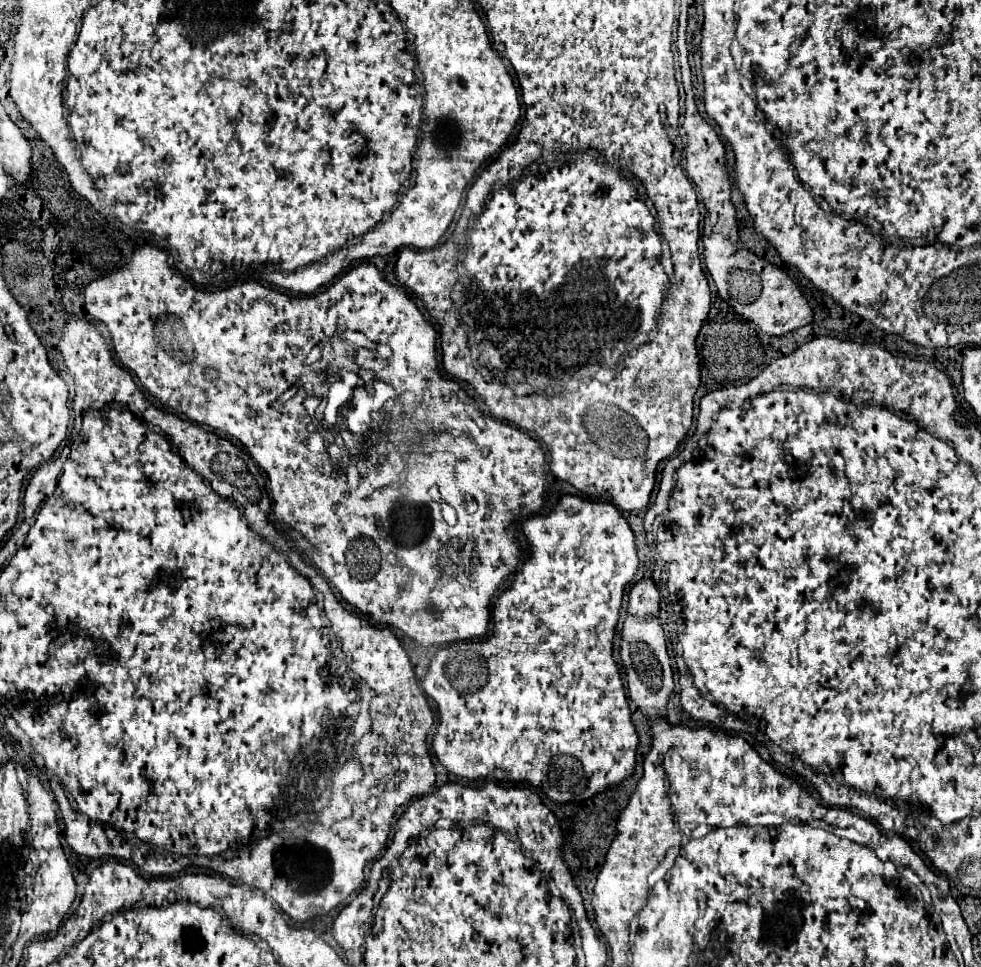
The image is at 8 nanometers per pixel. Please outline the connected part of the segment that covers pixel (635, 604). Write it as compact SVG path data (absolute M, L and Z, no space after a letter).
M641 578L629 590L627 612L635 618L657 618L659 616L659 590L651 578Z

